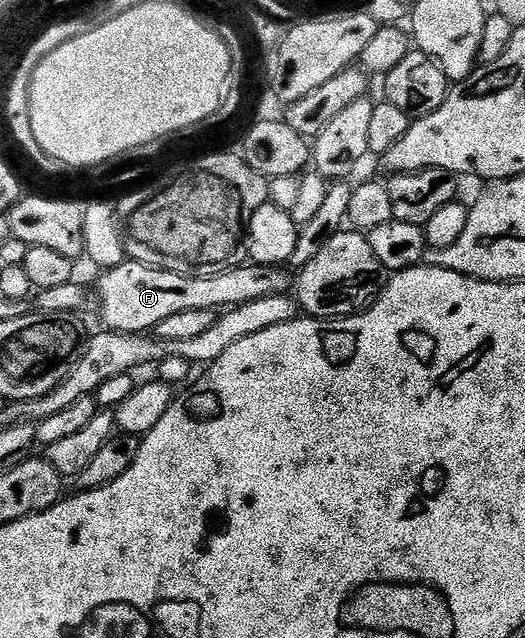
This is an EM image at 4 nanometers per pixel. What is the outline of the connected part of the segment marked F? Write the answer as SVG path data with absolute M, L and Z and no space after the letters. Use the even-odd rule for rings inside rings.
M127 261L119 267L103 270L98 279L101 326L107 331L123 331L126 335L150 333L157 328L160 321L174 316L175 313L184 313L184 309L217 312L219 309L233 309L240 303L256 301L260 297L284 295L291 290L292 275L286 272L285 266L234 266L218 269L213 273L181 275L178 271L165 271L162 267L149 267L146 263Z

